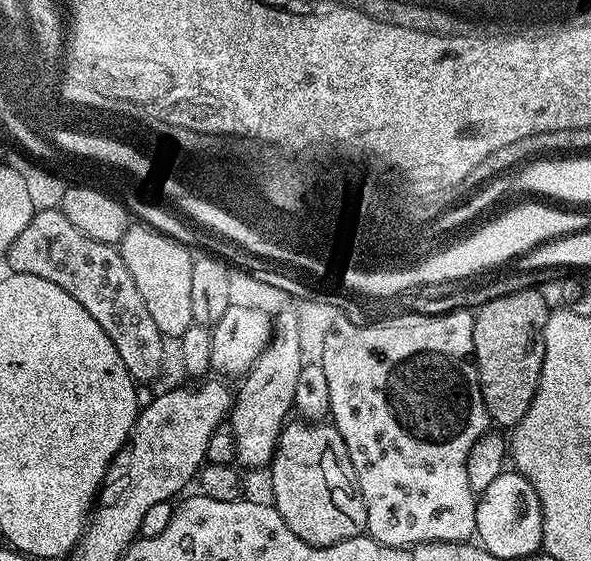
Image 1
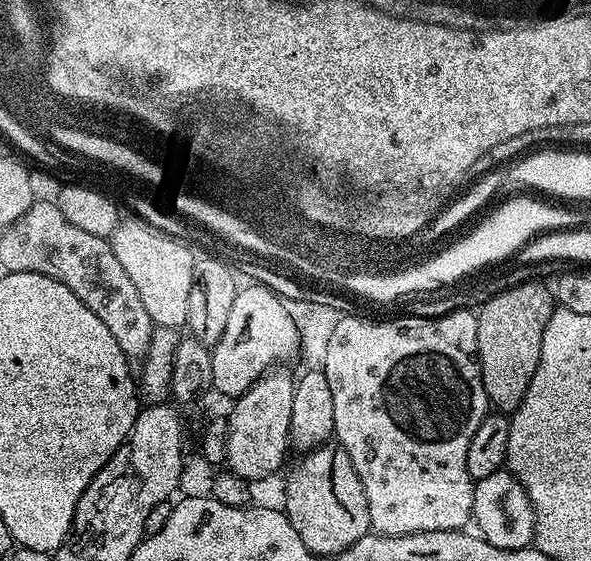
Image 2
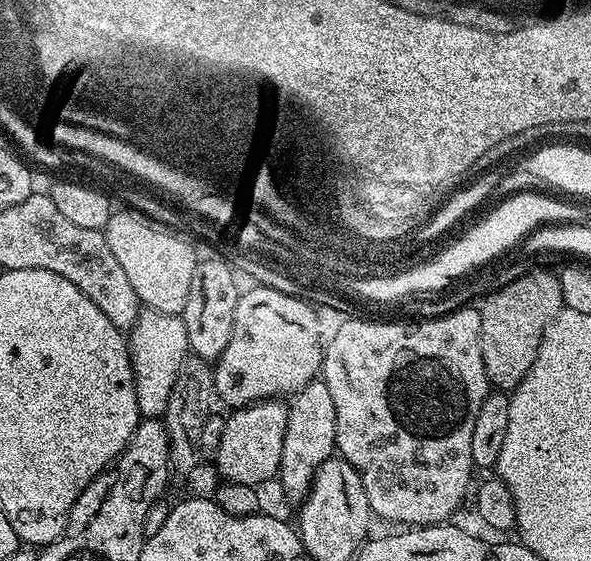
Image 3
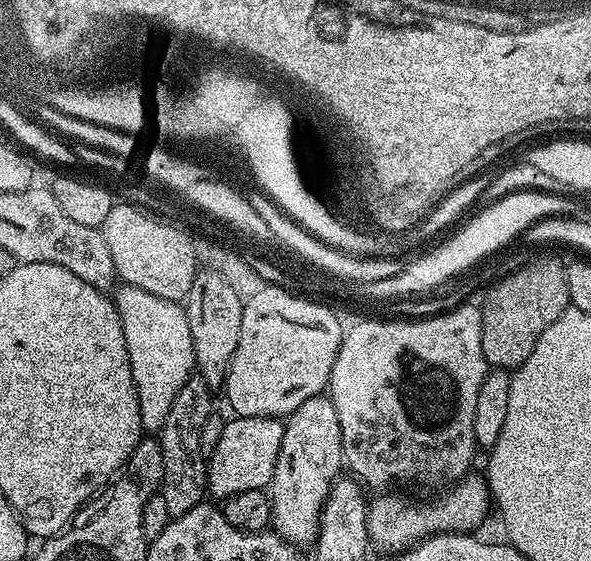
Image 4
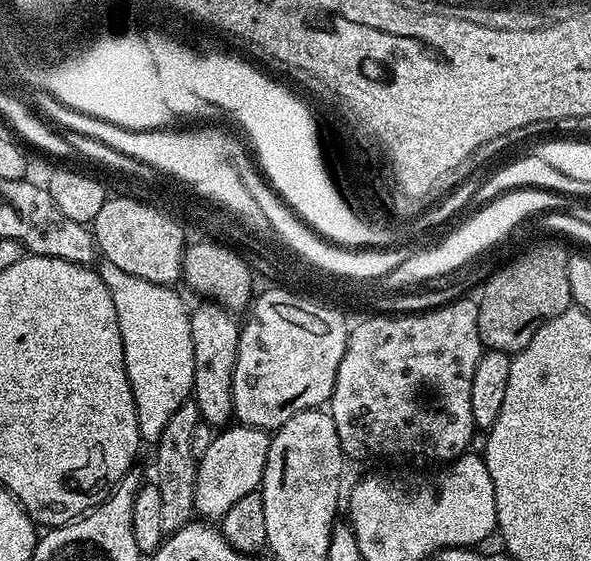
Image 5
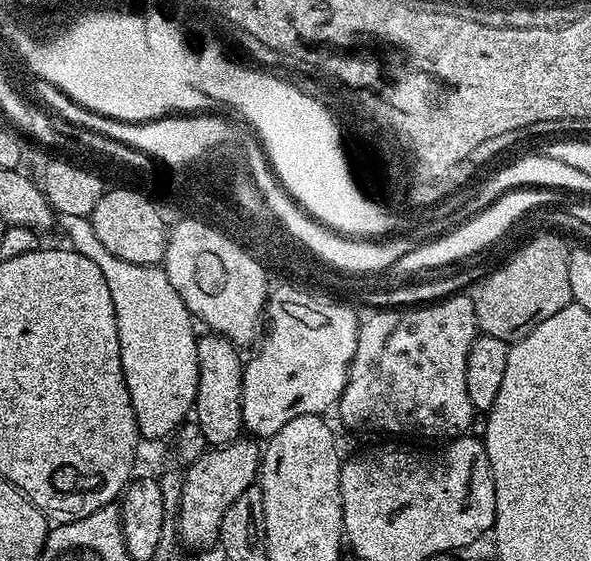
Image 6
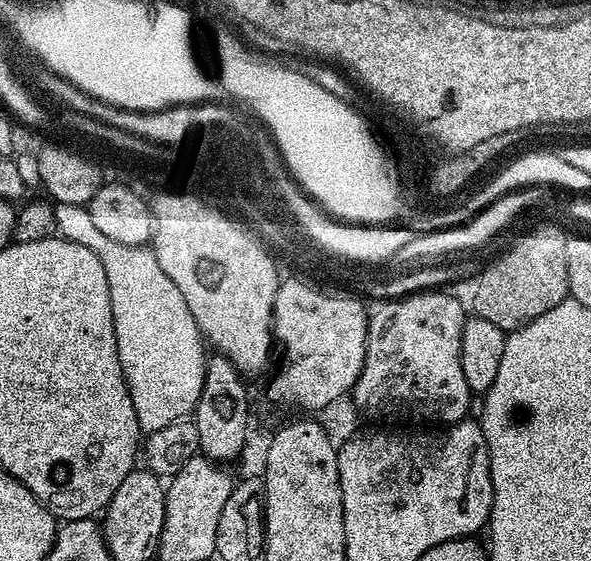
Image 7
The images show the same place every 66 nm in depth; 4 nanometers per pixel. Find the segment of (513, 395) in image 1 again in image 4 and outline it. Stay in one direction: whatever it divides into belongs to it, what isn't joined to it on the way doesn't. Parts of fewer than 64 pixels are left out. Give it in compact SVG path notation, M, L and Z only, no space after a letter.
M529 259L527 264L523 264L514 274L502 278L496 284L487 289L488 297L482 303L482 354L486 362L496 370L515 370L530 358L530 350L534 350L534 342L570 306L568 298L568 283L566 282L566 268L556 260L536 260Z

